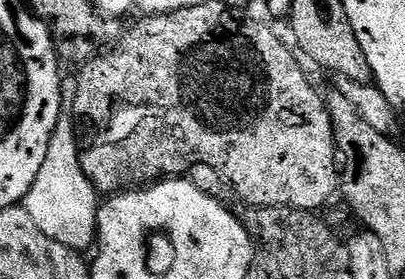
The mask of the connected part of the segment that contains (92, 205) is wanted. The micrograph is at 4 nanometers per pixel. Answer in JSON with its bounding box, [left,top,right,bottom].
[24,113,100,253]

